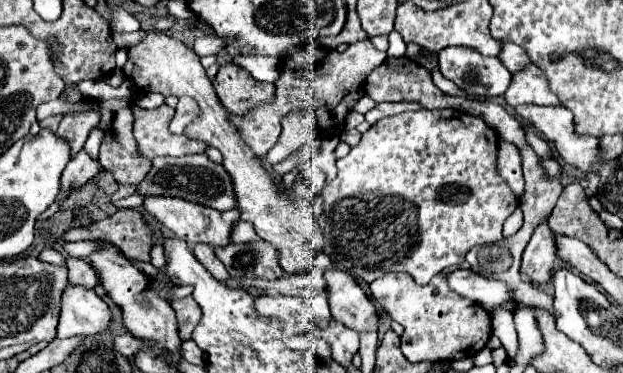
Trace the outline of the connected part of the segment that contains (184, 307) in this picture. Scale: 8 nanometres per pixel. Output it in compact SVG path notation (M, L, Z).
M189 295L183 299L171 301L171 307L177 315L177 327L179 327L181 341L189 341L191 333L195 329L195 323L199 323L199 317L201 317L199 305L195 305L195 299Z

